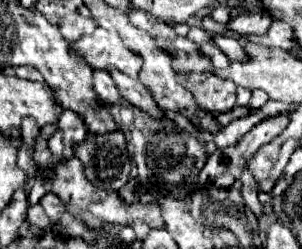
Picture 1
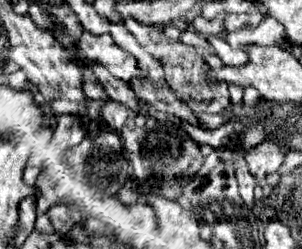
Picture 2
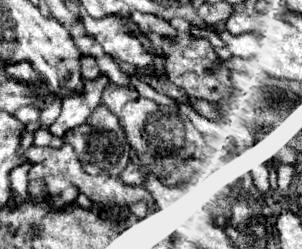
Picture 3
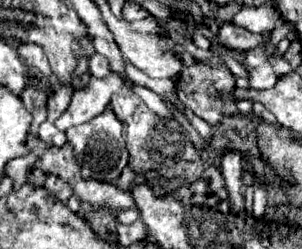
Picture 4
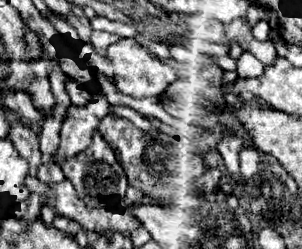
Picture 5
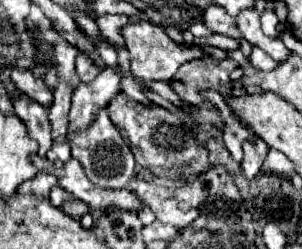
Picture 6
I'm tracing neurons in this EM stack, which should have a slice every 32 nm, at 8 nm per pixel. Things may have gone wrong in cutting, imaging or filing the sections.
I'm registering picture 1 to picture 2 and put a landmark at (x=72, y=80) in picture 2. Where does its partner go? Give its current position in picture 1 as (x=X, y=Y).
(x=80, y=75)

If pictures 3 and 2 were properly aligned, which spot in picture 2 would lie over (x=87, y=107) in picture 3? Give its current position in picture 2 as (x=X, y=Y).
(x=86, y=123)

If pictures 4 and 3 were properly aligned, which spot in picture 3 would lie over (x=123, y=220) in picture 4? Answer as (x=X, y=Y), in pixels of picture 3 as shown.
(x=137, y=211)

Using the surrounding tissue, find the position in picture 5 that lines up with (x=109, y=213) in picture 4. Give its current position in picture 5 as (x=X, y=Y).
(x=119, y=239)

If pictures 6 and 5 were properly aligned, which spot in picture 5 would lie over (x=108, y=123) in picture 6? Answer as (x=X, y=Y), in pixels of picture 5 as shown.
(x=100, y=143)

